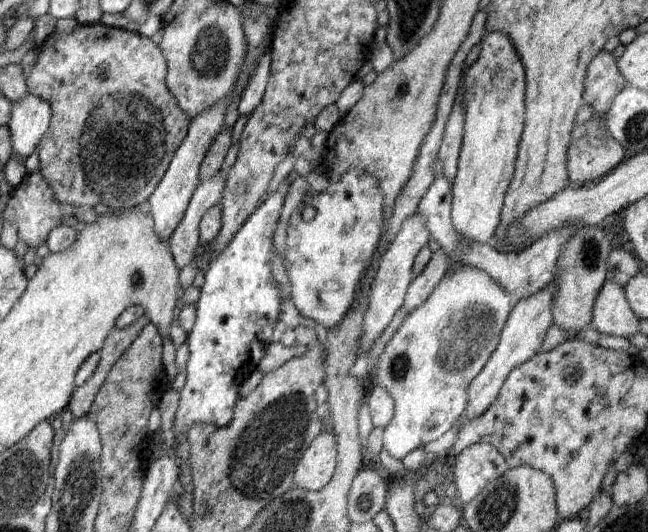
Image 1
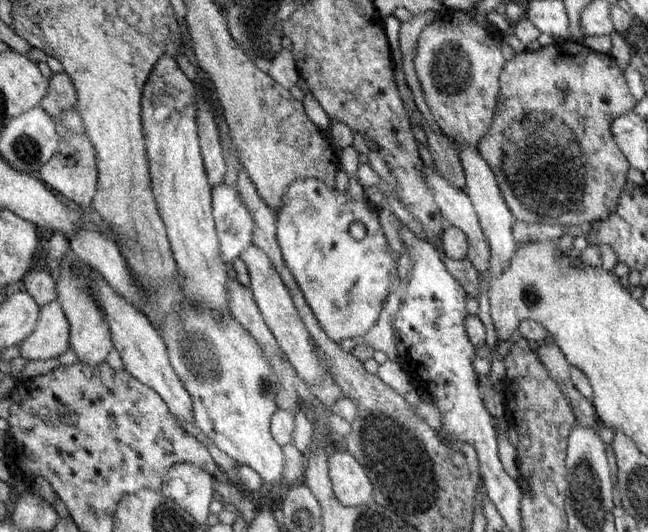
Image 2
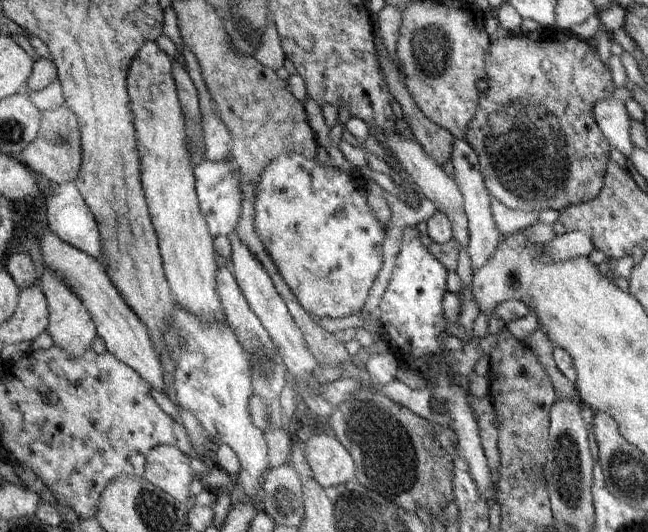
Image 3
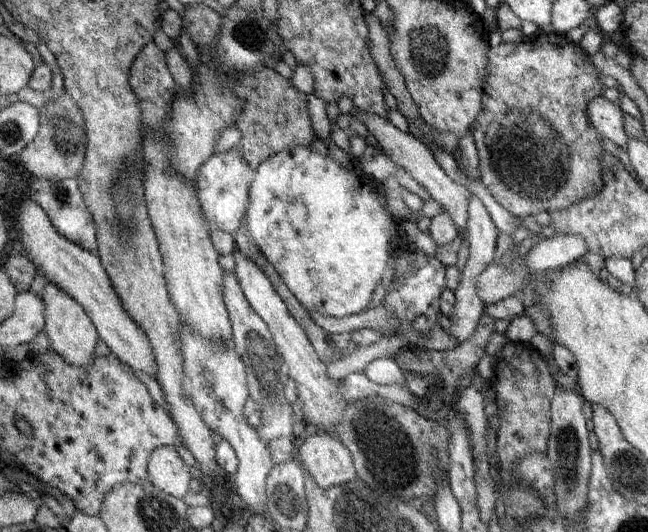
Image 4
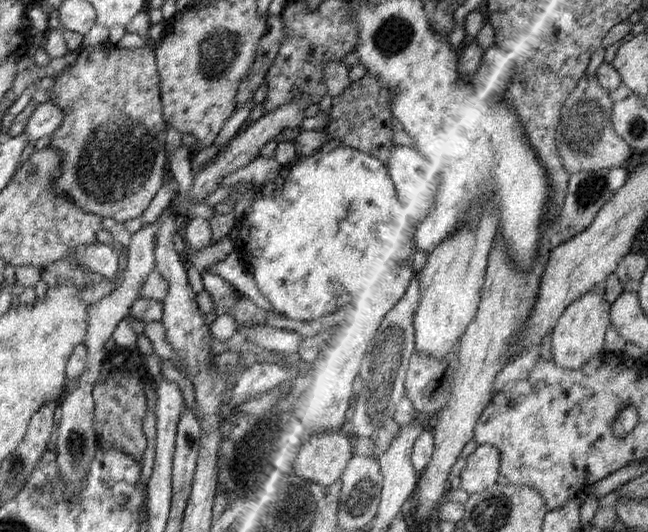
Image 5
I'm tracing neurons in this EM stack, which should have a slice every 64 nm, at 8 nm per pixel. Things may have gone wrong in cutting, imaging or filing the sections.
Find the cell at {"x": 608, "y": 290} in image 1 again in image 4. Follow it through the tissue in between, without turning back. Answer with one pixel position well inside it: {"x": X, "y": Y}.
{"x": 26, "y": 322}

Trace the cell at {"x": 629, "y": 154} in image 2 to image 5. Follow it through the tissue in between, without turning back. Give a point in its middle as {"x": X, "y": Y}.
{"x": 47, "y": 119}

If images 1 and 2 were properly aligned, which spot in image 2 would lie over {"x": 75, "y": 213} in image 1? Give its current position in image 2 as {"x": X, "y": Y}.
{"x": 589, "y": 229}

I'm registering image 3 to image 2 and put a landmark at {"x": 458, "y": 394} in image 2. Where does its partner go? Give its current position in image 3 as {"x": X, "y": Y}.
{"x": 440, "y": 377}

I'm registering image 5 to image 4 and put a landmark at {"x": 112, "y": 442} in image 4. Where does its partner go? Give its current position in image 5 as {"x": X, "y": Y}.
{"x": 537, "y": 438}

